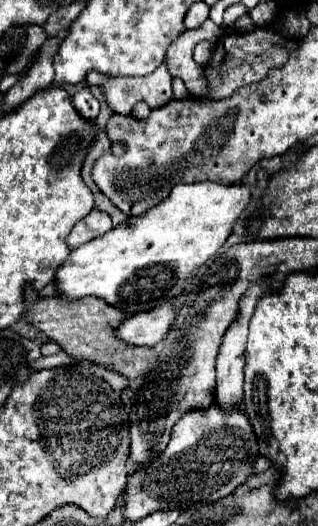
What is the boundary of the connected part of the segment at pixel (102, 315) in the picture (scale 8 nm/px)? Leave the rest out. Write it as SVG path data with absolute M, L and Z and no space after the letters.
M28 288L26 318L30 324L40 328L50 340L58 342L60 348L78 362L88 360L92 364L100 364L130 380L138 376L146 376L156 366L158 354L154 348L136 348L126 342L118 342L118 338L114 336L114 330L128 318L128 314L116 310L114 306L108 306L100 298L86 296L76 302L66 302L66 300L60 300L58 296L52 296L52 298L40 300L38 294L32 288Z

